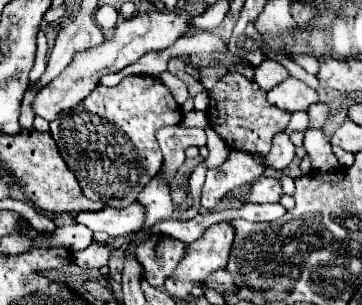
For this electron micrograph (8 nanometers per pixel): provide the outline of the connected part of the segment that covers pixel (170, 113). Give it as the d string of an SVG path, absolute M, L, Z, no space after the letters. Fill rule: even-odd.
M139 75L139 77L125 77L117 87L97 85L81 103L59 113L59 117L51 121L51 135L67 167L77 177L83 195L87 199L103 197L109 207L123 209L135 203L139 191L163 165L163 155L155 139L155 131L165 125L179 125L179 123L181 123L181 109L173 99L171 91L157 77Z

